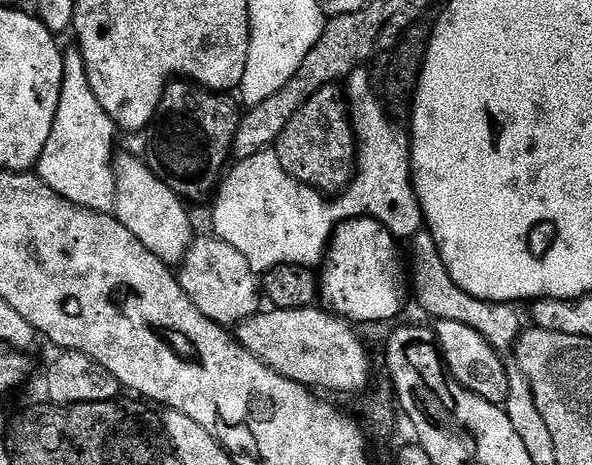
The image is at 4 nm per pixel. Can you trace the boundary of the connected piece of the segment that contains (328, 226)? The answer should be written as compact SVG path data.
M364 67L356 69L346 81L346 96L352 115L352 127L362 131L362 144L356 154L356 171L352 182L343 193L329 199L317 189L302 184L284 170L276 151L271 148L237 160L221 180L214 197L216 206L212 209L211 232L221 241L230 243L234 251L242 251L242 255L246 255L246 263L254 271L273 269L282 263L319 266L325 260L326 250L337 227L343 221L355 217L372 217L376 221L381 221L397 239L403 237L411 239L425 228L424 212L416 194L416 186L412 183L412 151L409 134L405 130L403 133L398 126L392 125L393 118L377 86L376 89L372 86L372 77L367 73L368 71Z

